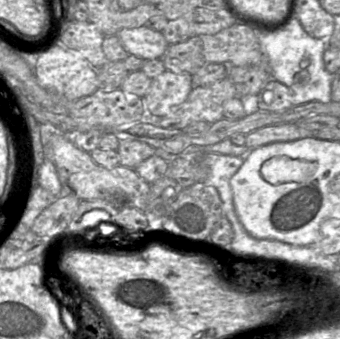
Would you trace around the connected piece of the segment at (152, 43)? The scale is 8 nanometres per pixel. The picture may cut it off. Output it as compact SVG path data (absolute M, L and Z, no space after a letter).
M145 26L124 28L116 35L128 54L143 60L161 59L168 48L162 32Z

